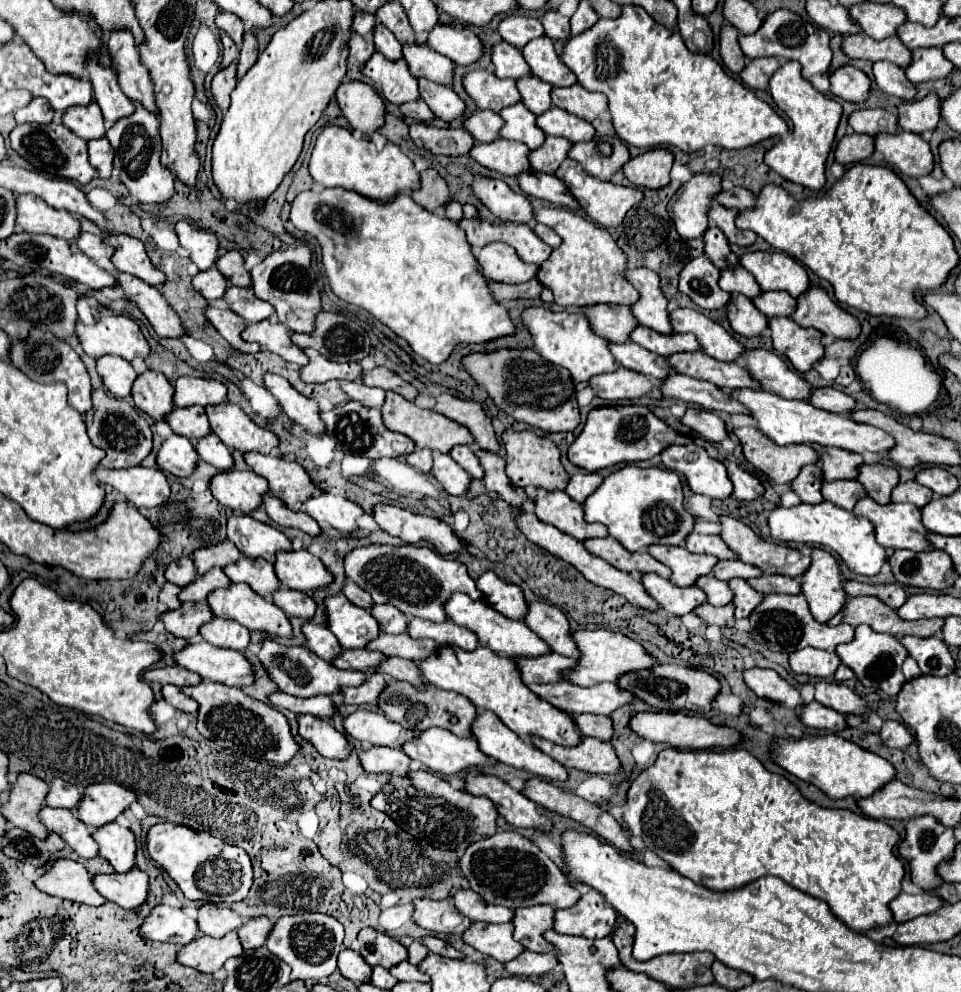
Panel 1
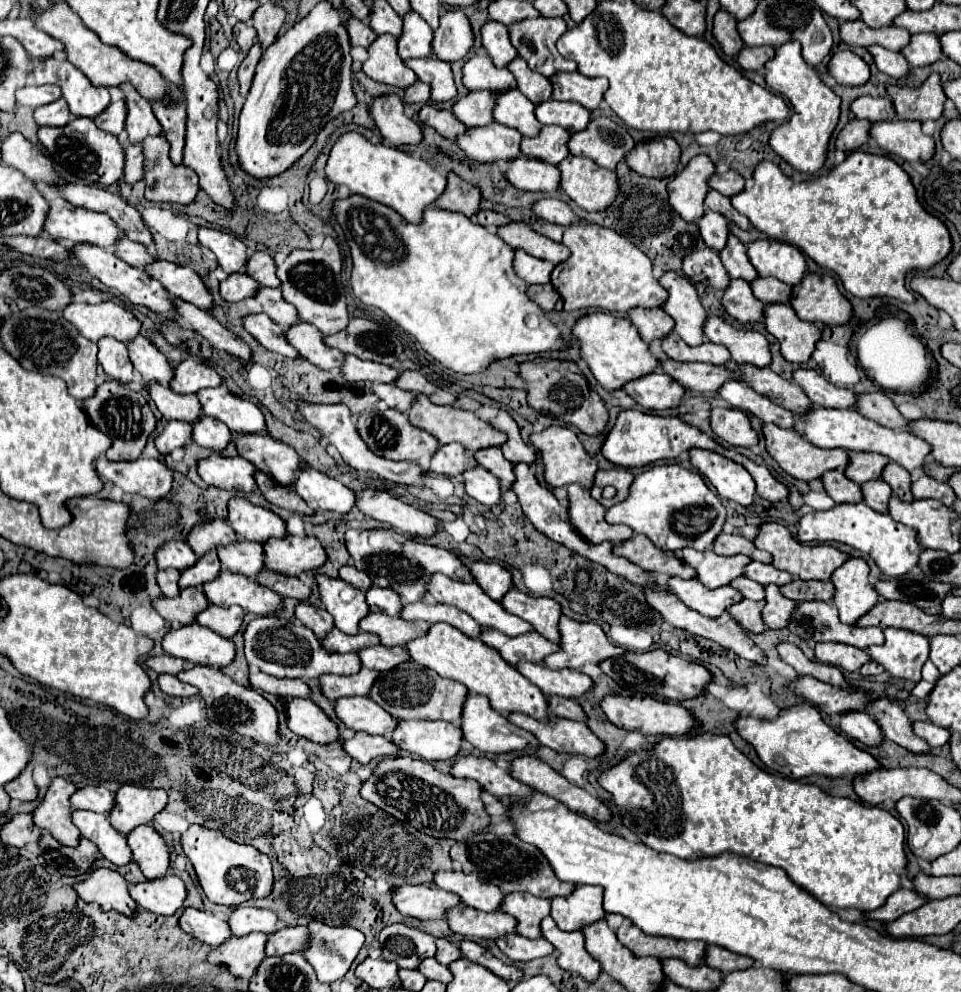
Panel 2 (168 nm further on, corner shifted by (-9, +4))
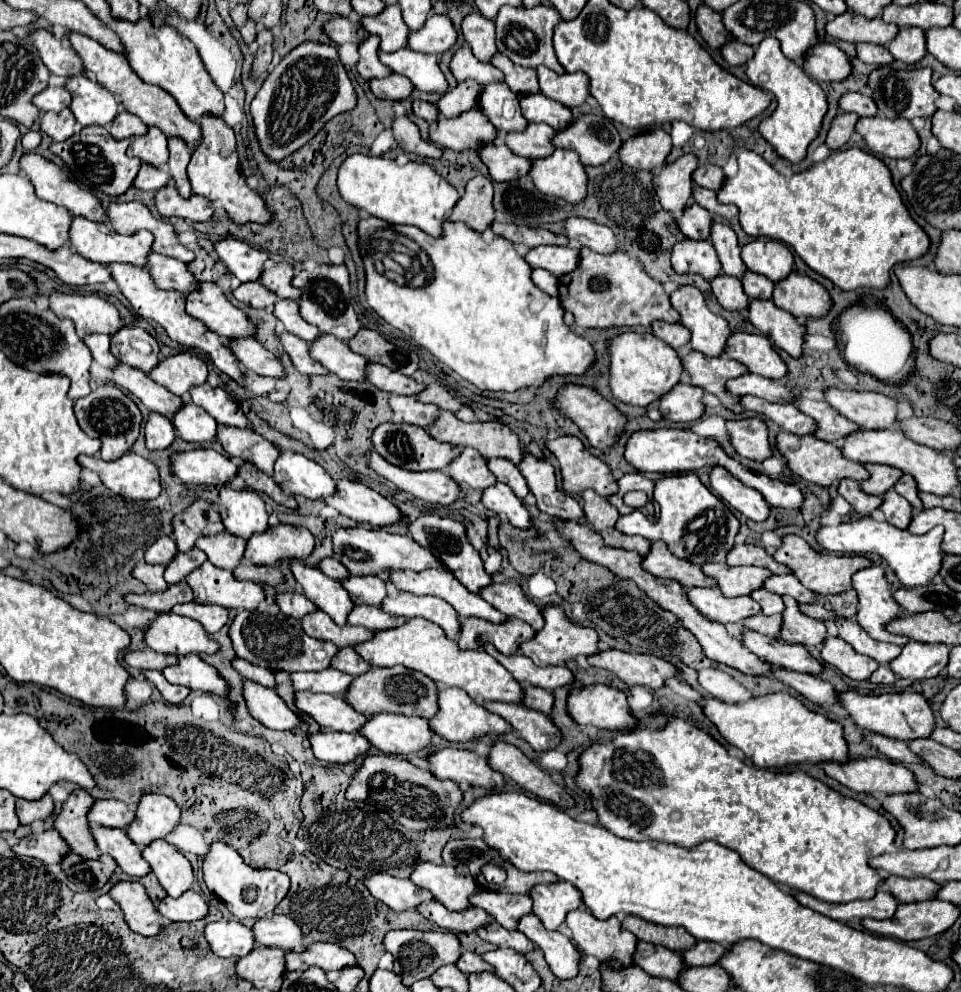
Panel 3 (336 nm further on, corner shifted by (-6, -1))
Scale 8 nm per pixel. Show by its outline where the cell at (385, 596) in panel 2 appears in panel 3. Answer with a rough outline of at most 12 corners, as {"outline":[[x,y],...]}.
{"outline":[[378,576],[342,582],[354,604],[380,606],[386,584]]}

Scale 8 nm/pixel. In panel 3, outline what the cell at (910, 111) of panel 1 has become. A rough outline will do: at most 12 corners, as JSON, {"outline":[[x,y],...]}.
{"outline":[[932,70],[870,74],[878,114],[930,118],[940,96]]}

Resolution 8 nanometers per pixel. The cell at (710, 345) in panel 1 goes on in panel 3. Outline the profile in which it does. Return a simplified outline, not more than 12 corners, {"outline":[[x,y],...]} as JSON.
{"outline":[[732,332],[724,354],[764,378],[786,364],[762,334]]}

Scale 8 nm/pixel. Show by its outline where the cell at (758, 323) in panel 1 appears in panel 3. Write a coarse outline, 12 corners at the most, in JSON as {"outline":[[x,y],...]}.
{"outline":[[718,276],[712,294],[726,310],[746,310],[750,300],[738,278]]}

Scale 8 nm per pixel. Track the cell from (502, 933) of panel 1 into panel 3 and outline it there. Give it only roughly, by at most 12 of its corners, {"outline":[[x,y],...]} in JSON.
{"outline":[[432,900],[418,910],[448,932],[476,932],[494,922],[482,908],[452,912]]}

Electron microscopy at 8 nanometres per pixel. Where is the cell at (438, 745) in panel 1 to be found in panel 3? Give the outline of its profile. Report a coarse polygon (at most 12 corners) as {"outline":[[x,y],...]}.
{"outline":[[378,714],[360,734],[384,754],[430,748],[426,718]]}

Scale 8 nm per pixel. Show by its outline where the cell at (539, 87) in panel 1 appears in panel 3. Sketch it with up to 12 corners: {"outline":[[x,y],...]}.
{"outline":[[496,54],[492,64],[504,72],[512,92],[540,92],[536,70],[522,68]]}

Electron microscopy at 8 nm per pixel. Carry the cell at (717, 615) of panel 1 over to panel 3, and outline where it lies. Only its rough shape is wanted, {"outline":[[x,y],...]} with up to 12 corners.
{"outline":[[748,616],[742,624],[766,636],[778,636],[780,616]]}

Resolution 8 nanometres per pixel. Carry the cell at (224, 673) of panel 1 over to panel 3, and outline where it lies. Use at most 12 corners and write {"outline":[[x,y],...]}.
{"outline":[[158,614],[146,644],[178,658],[216,654],[220,644],[202,624]]}

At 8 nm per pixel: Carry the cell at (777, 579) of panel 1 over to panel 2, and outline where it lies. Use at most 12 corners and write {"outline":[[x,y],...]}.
{"outline":[[795,579],[781,593],[793,601],[831,601],[833,583]]}

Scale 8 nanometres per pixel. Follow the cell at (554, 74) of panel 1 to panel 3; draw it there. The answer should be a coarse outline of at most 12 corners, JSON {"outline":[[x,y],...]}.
{"outline":[[502,8],[498,52],[524,68],[566,70],[552,48],[556,8]]}

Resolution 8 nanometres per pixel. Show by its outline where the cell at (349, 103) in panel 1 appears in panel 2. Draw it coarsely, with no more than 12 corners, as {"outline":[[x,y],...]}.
{"outline":[[397,95],[373,99],[371,115],[387,145],[423,141]]}

